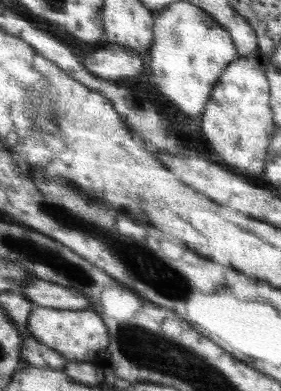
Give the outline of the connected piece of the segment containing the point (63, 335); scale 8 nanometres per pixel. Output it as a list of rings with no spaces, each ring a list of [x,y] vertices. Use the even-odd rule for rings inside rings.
[[[36,306],[29,323],[29,333],[38,342],[58,351],[69,363],[94,362],[111,345],[109,329],[105,318],[95,309],[74,311]]]

